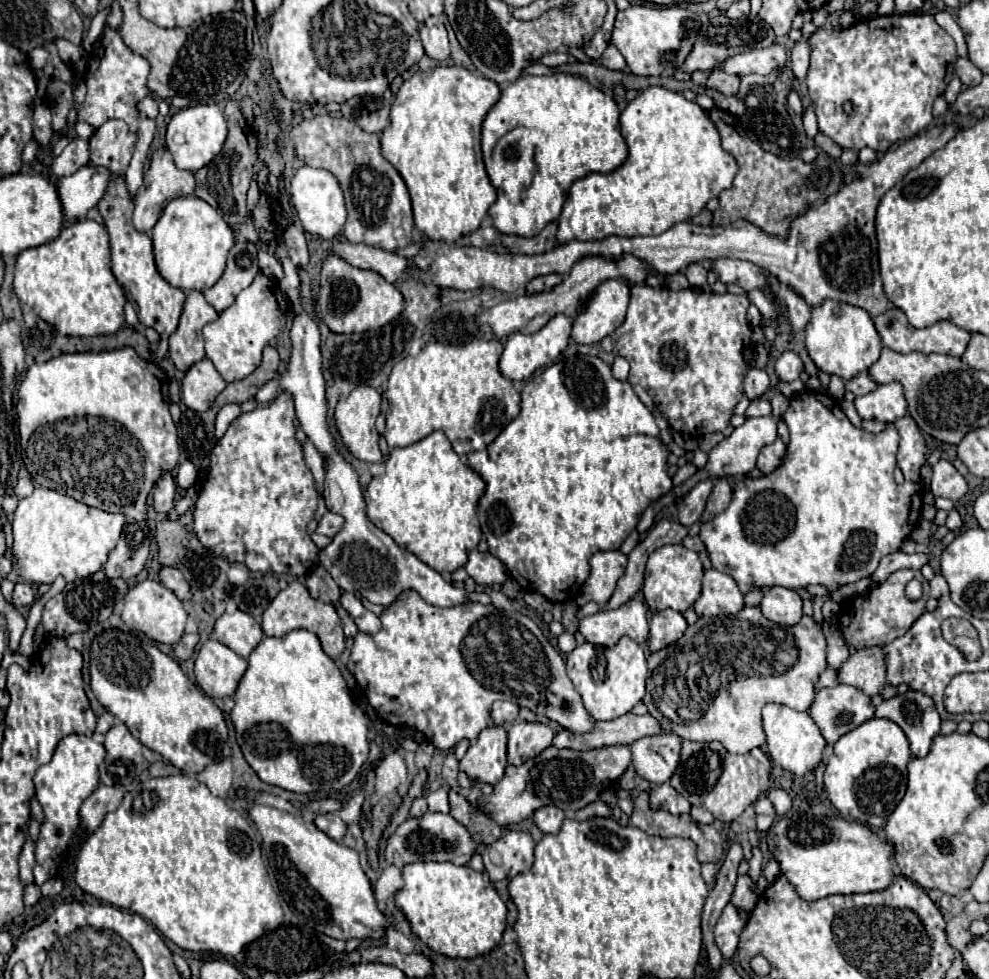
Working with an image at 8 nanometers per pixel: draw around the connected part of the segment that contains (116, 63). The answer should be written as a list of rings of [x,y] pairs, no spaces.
[[[104,28],[104,36],[98,44],[98,48],[92,52],[92,60],[88,62],[88,74],[86,74],[86,86],[88,86],[88,94],[86,94],[86,102],[84,108],[78,112],[78,120],[88,122],[92,128],[102,126],[106,120],[110,118],[122,118],[124,122],[128,122],[130,130],[138,136],[136,142],[136,152],[132,156],[130,168],[126,172],[126,182],[128,182],[128,190],[134,196],[136,190],[142,186],[142,172],[144,172],[144,162],[148,156],[148,148],[156,130],[156,122],[150,118],[142,118],[138,112],[138,100],[142,100],[144,96],[148,96],[148,88],[146,88],[146,78],[150,74],[150,64],[134,54],[120,38],[118,30],[112,28]]]

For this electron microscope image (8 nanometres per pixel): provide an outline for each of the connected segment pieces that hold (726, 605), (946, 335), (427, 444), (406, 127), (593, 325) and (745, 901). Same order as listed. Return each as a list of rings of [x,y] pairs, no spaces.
[[[710,568],[702,576],[702,594],[694,602],[698,616],[728,616],[740,612],[744,596],[732,576]]]
[[[888,304],[886,312],[874,316],[874,326],[876,326],[878,334],[880,334],[882,344],[892,348],[894,352],[900,352],[900,354],[908,354],[908,352],[924,352],[924,354],[938,352],[938,354],[950,354],[950,356],[960,358],[962,352],[968,346],[968,340],[970,340],[970,332],[966,332],[964,328],[958,328],[956,324],[952,324],[948,320],[940,320],[940,322],[928,326],[928,328],[916,330],[914,326],[908,324],[906,314],[900,308],[896,308],[894,304]]]
[[[436,430],[406,448],[392,448],[384,464],[386,472],[382,476],[374,476],[364,492],[368,518],[378,528],[388,532],[394,542],[398,542],[398,546],[410,550],[440,574],[452,574],[454,570],[462,568],[470,550],[478,546],[482,536],[476,516],[476,504],[484,492],[484,480],[460,460],[442,430]]]
[[[436,66],[428,72],[414,72],[408,80],[402,82],[394,102],[392,102],[392,108],[390,108],[390,124],[386,126],[386,130],[382,130],[380,134],[380,144],[382,144],[382,156],[398,170],[398,174],[402,176],[402,180],[406,182],[408,186],[408,192],[410,192],[410,198],[412,198],[412,212],[414,212],[414,226],[430,240],[442,240],[442,242],[458,242],[462,236],[468,236],[472,232],[478,230],[482,218],[486,216],[488,208],[496,202],[496,190],[494,186],[490,184],[490,178],[486,174],[486,168],[482,164],[482,150],[480,150],[480,124],[486,116],[486,112],[498,102],[500,98],[500,88],[496,82],[484,78],[484,76],[476,76],[472,74],[470,70],[462,68],[462,66]]]
[[[606,280],[592,294],[588,306],[576,316],[572,338],[578,344],[594,344],[610,336],[626,316],[630,287],[624,280]]]
[[[742,874],[738,876],[736,880],[736,888],[734,888],[734,894],[732,894],[732,904],[736,908],[744,908],[744,910],[752,910],[756,906],[756,900],[758,896],[752,892],[752,878],[748,874]]]

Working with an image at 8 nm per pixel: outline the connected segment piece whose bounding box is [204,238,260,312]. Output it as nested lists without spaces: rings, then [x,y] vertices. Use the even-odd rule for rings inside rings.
[[[244,238],[238,240],[228,254],[228,266],[222,278],[212,288],[204,290],[206,302],[210,302],[216,312],[226,310],[234,298],[252,284],[258,272],[258,246]]]

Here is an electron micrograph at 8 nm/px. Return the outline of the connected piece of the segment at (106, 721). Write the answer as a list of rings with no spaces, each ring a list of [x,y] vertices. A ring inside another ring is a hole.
[[[104,712],[102,716],[98,716],[98,724],[96,724],[96,736],[102,736],[110,730],[110,726],[114,724],[114,716],[110,712]]]

